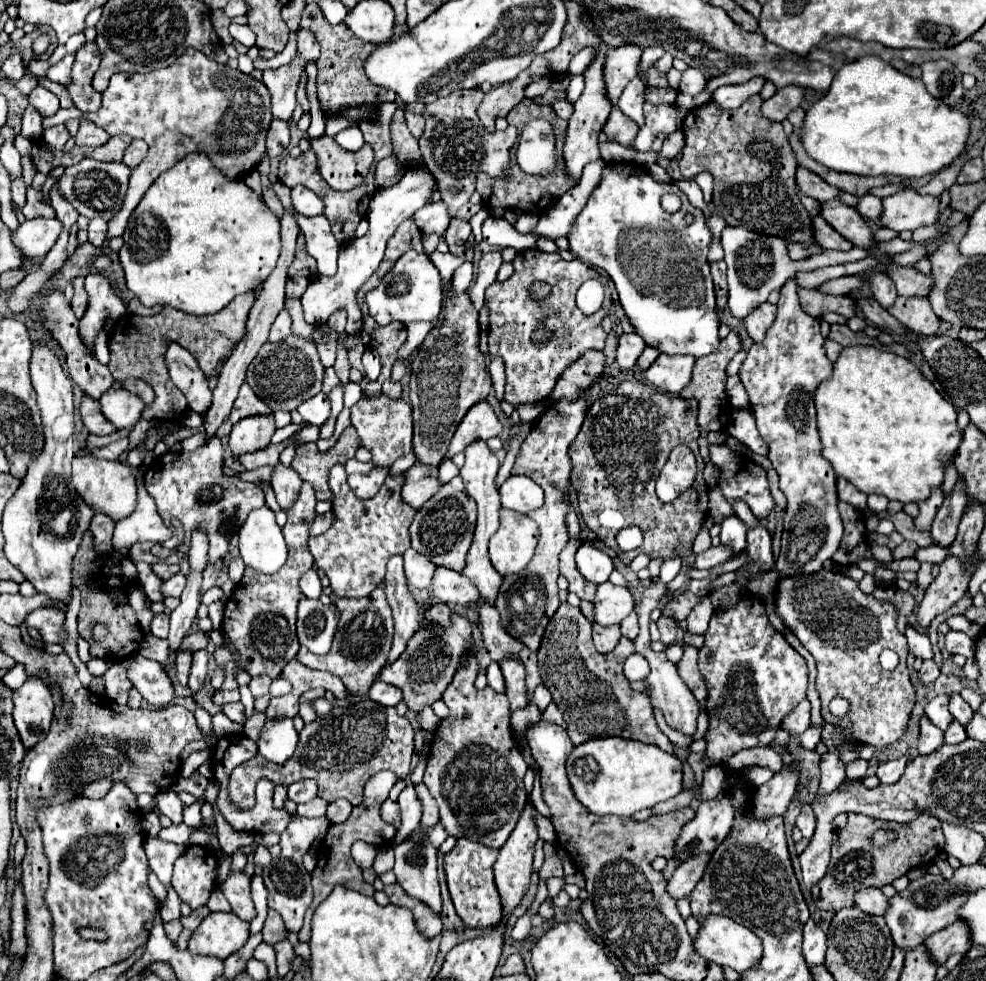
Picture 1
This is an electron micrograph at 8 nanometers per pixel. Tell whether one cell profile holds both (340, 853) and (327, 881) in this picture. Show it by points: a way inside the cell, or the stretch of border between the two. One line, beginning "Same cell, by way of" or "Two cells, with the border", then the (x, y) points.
Same cell, by way of (330, 867)

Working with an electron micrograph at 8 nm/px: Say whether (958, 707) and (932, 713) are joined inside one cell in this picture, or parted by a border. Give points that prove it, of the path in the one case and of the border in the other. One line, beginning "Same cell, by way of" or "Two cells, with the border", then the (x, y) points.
Two cells, with the border (949, 695), (948, 709), (949, 712), (952, 714), (952, 717), (954, 717), (954, 721)

